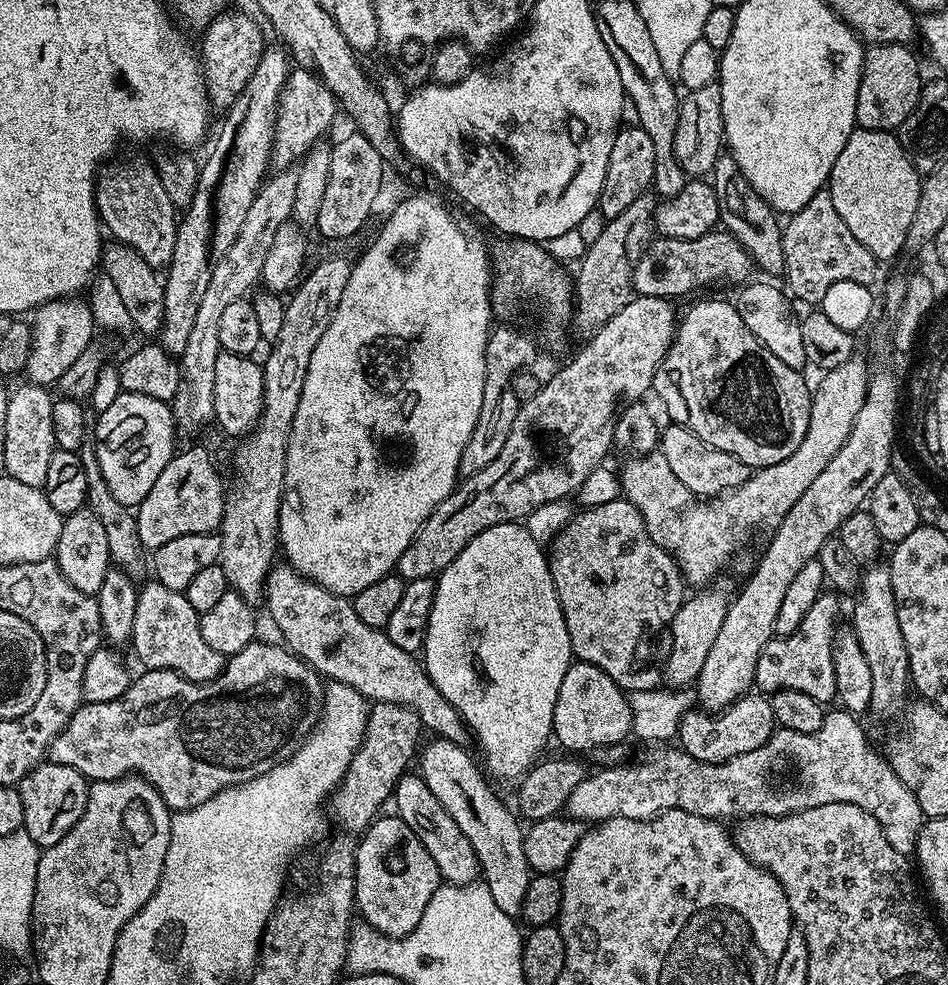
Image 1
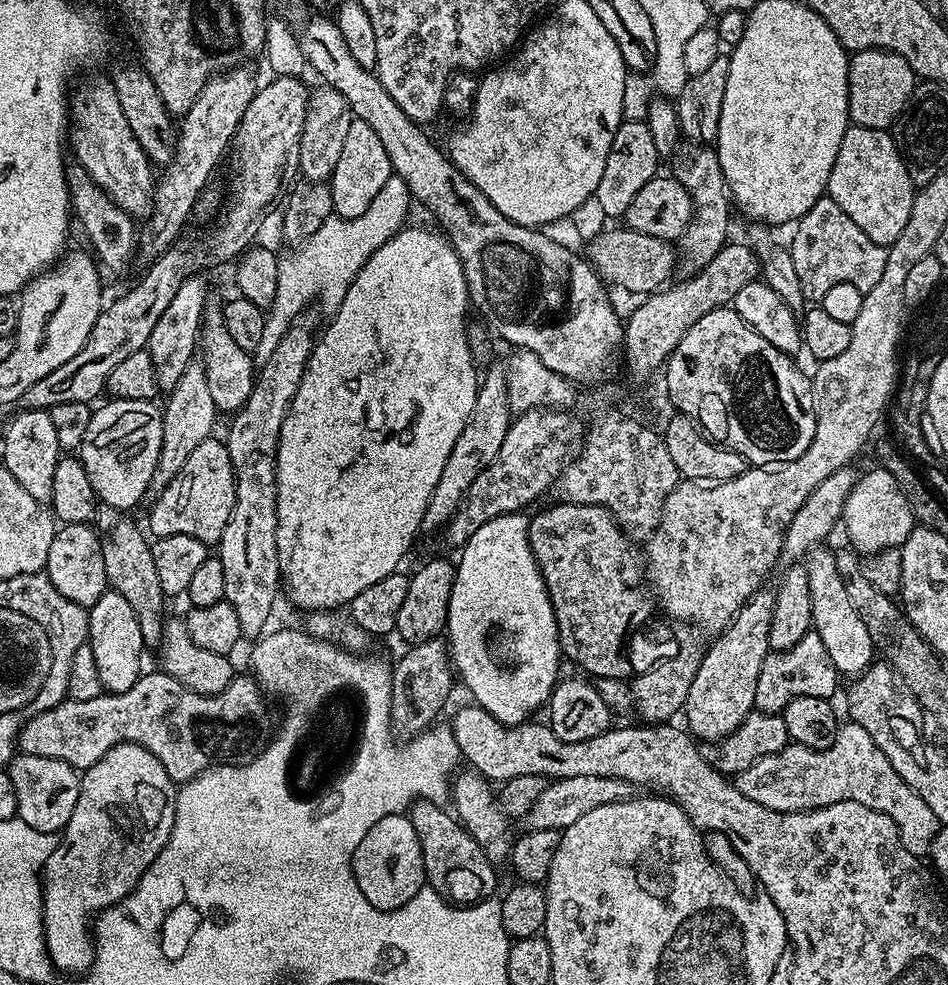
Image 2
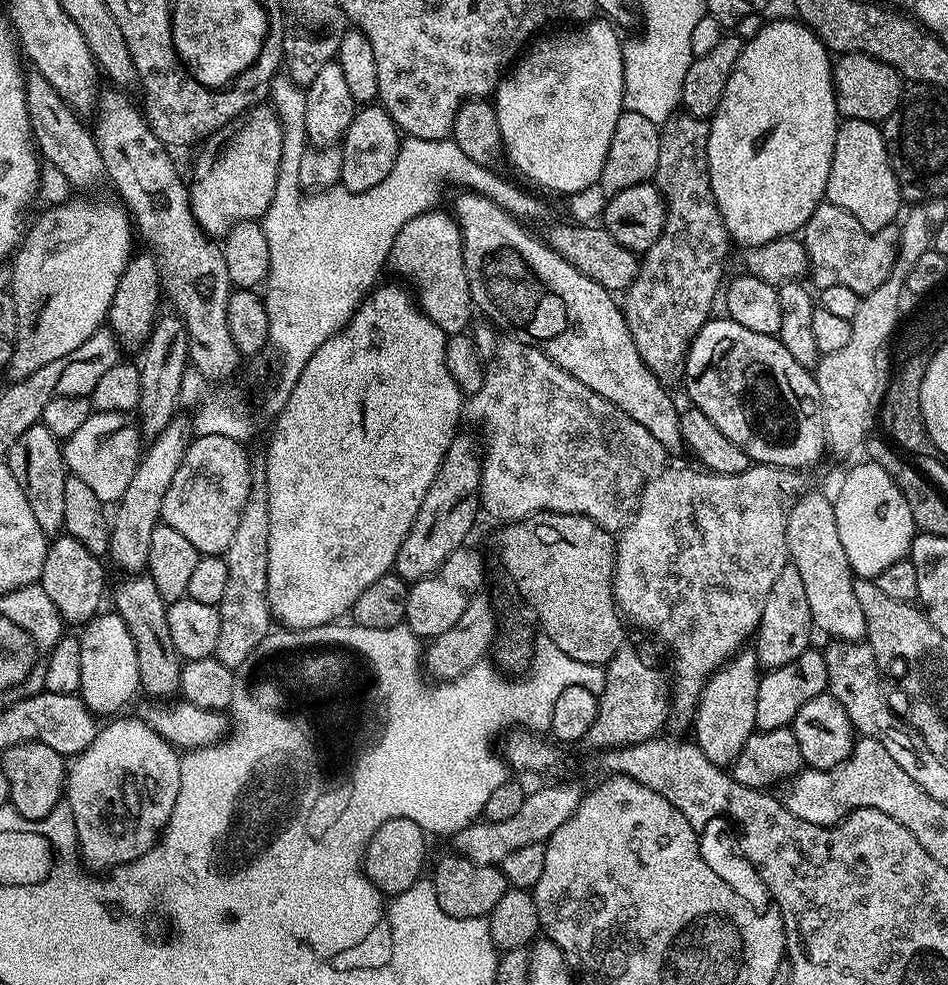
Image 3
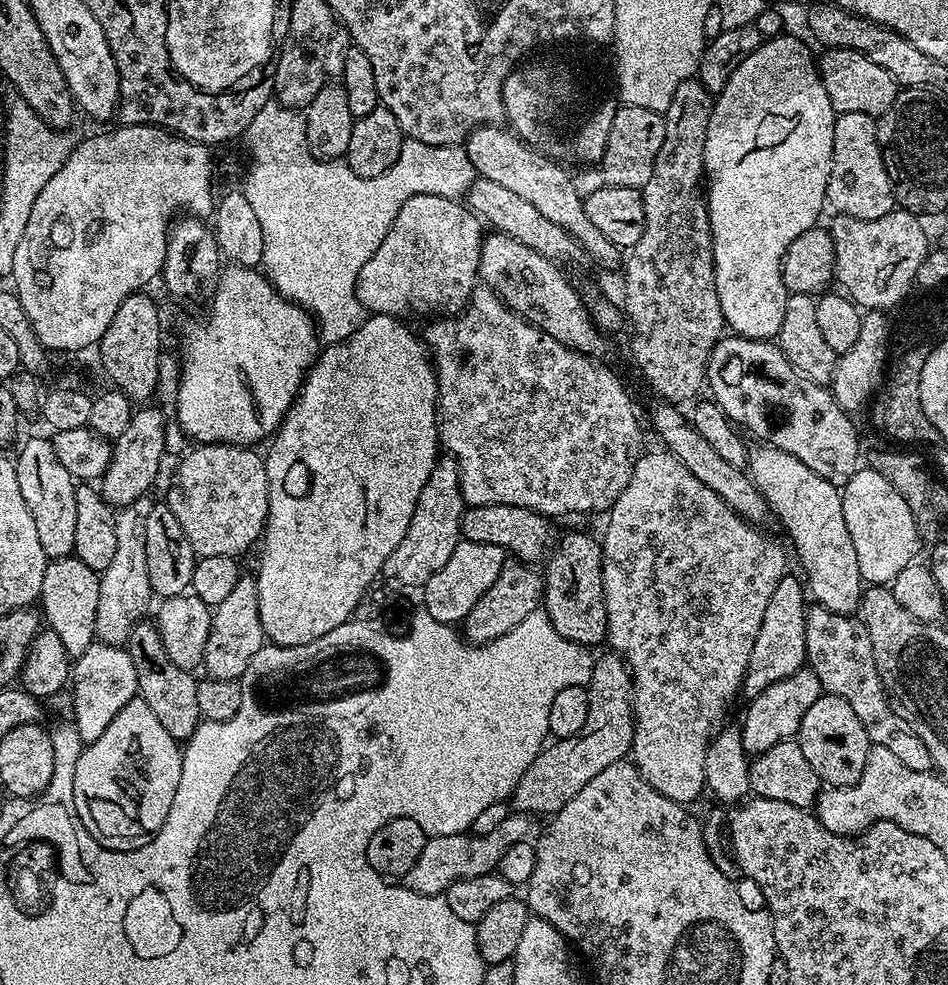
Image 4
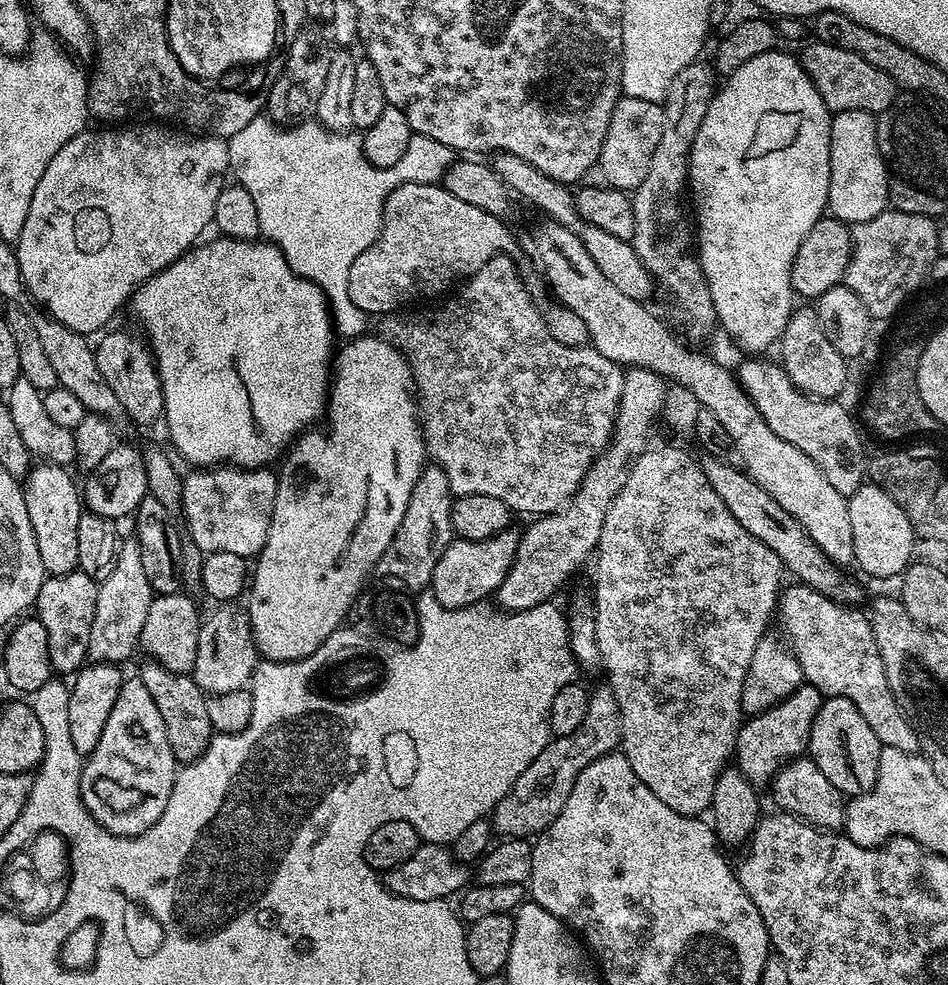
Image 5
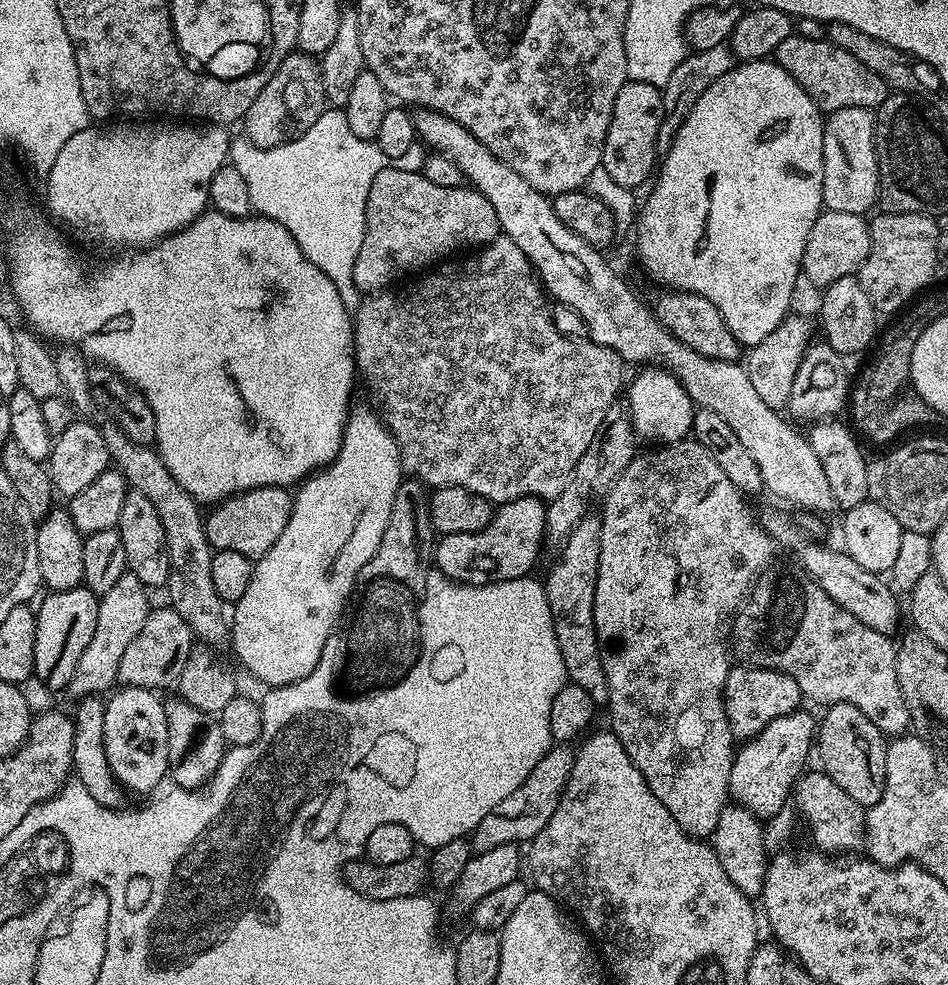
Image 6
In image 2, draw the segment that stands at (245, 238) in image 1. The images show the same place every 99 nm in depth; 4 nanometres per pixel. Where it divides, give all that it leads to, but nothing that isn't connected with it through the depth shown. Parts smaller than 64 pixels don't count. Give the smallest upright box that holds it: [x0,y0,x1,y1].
[148,358,218,494]

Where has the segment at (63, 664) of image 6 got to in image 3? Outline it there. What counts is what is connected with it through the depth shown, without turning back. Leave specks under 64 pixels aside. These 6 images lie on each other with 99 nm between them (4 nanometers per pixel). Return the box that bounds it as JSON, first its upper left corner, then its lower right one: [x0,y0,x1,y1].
[38,534,106,626]

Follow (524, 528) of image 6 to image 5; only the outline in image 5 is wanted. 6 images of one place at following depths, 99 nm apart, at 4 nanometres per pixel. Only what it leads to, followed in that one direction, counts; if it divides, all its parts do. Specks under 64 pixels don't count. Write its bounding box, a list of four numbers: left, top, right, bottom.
[430,530,520,608]

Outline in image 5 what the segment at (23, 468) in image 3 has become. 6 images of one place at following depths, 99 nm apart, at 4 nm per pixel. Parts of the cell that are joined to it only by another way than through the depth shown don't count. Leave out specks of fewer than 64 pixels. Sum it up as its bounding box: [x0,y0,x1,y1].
[23,463,82,576]

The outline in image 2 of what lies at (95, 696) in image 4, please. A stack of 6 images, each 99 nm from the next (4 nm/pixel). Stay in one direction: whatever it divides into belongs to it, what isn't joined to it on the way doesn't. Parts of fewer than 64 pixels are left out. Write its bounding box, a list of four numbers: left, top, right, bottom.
[88,590,146,692]

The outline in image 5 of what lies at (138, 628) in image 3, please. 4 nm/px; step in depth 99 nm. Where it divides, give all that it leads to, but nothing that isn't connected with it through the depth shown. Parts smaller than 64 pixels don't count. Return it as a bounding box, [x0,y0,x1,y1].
[138,662,213,762]

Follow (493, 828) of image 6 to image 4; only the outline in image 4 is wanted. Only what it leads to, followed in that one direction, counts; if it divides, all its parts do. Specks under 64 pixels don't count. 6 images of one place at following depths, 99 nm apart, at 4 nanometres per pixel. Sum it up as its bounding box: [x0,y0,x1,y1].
[510,655,634,818]

